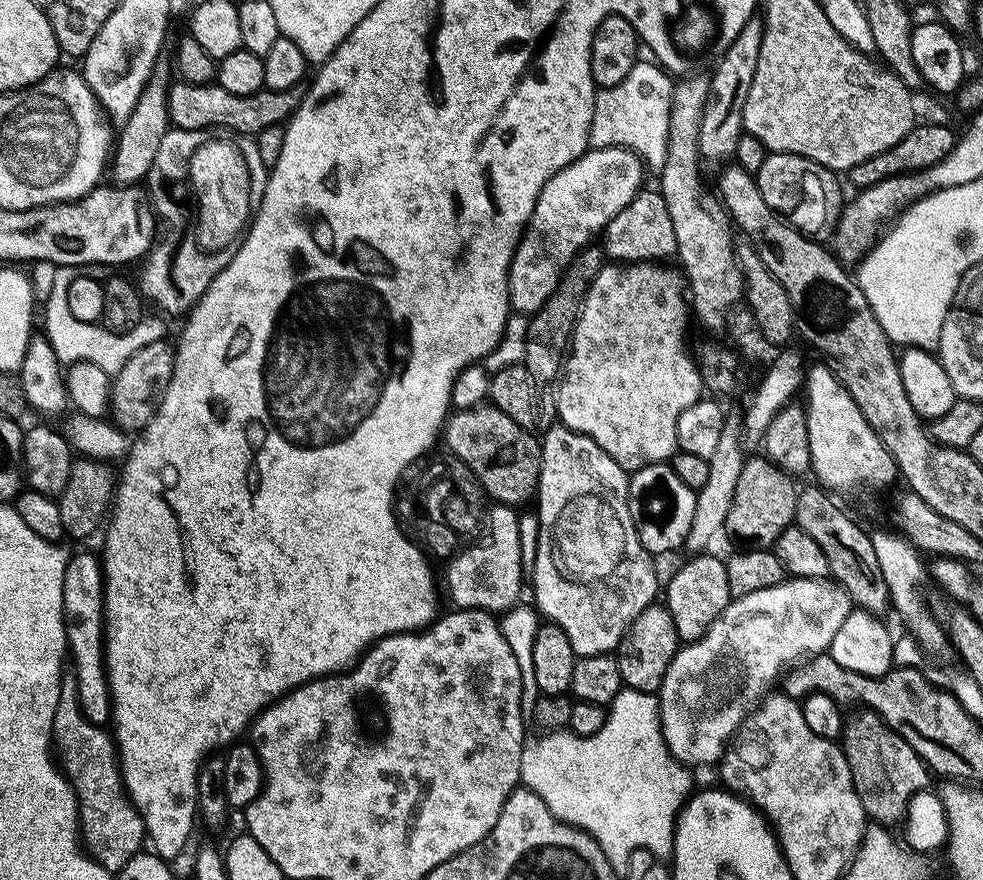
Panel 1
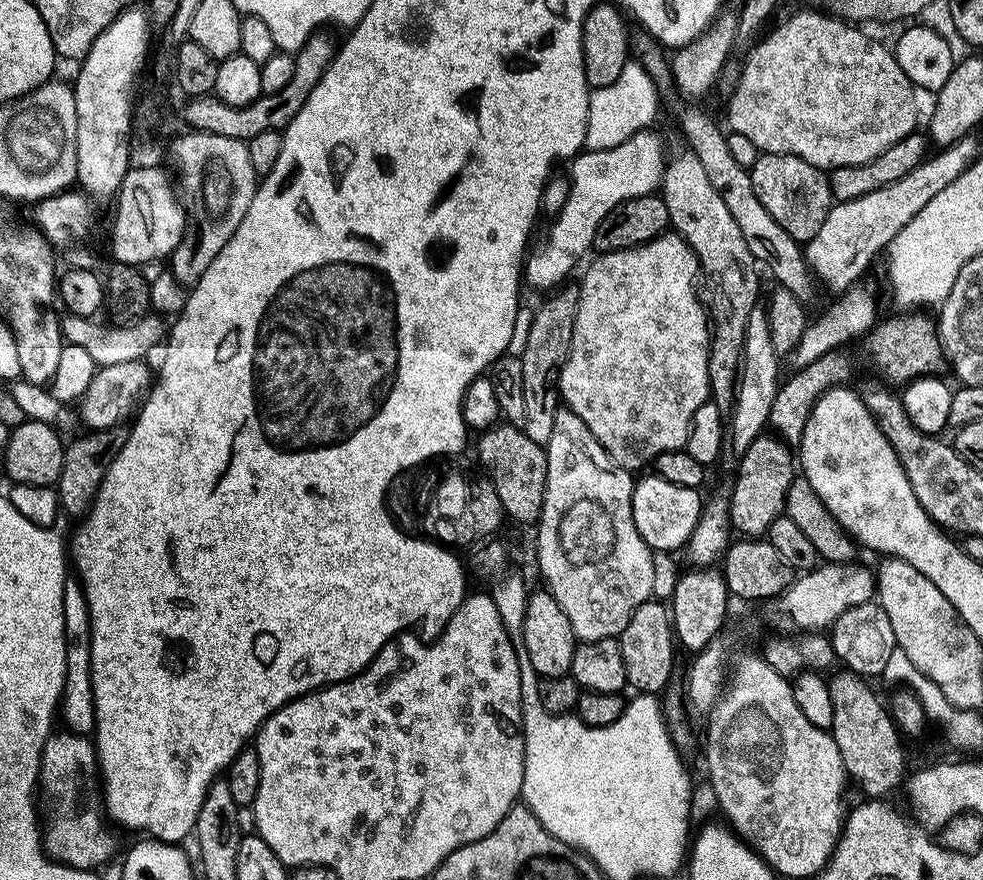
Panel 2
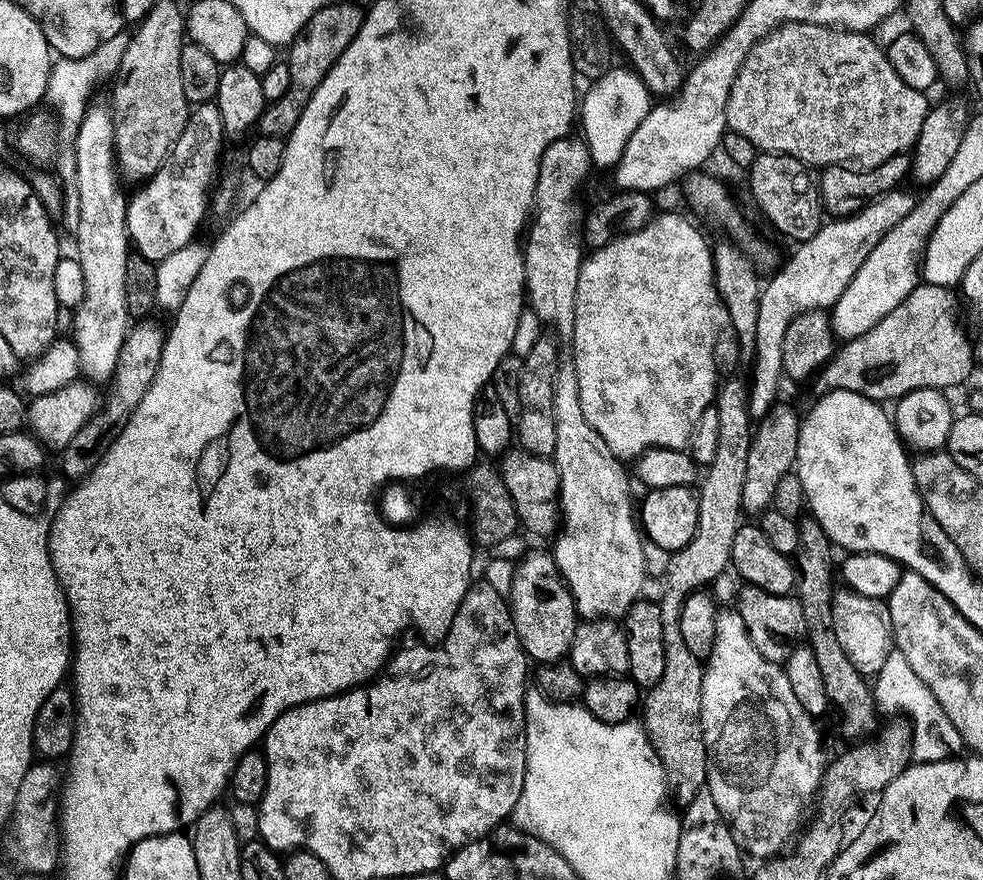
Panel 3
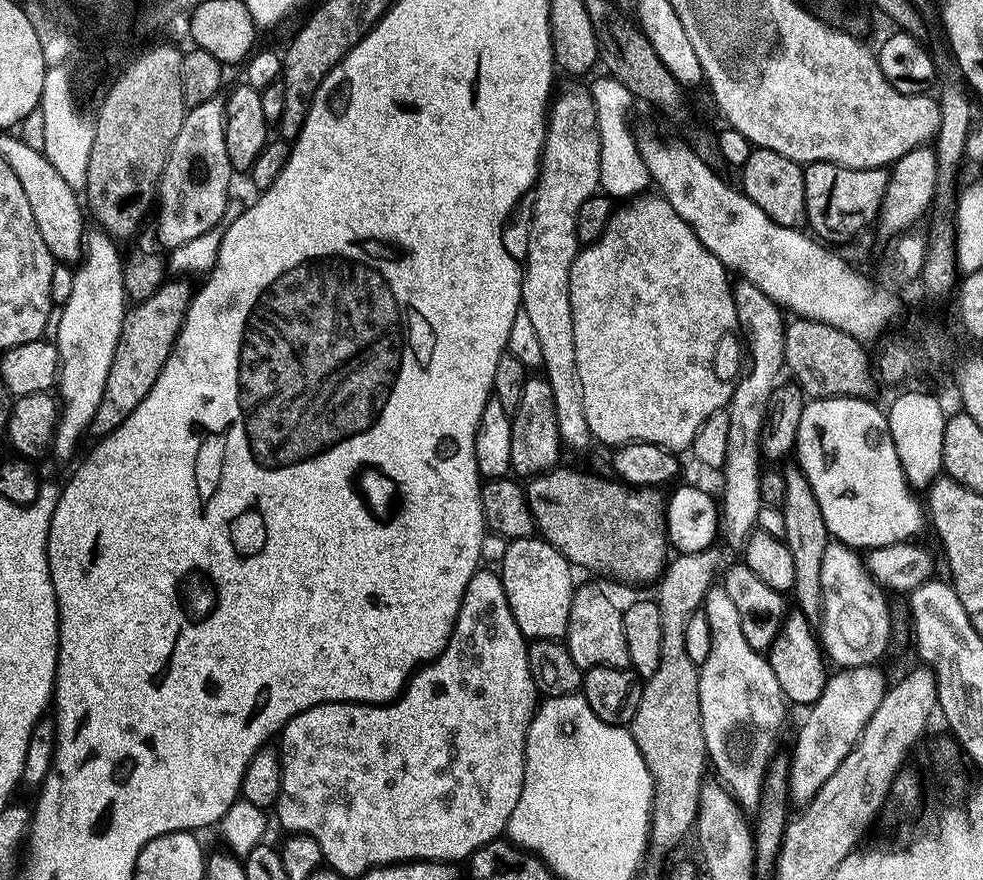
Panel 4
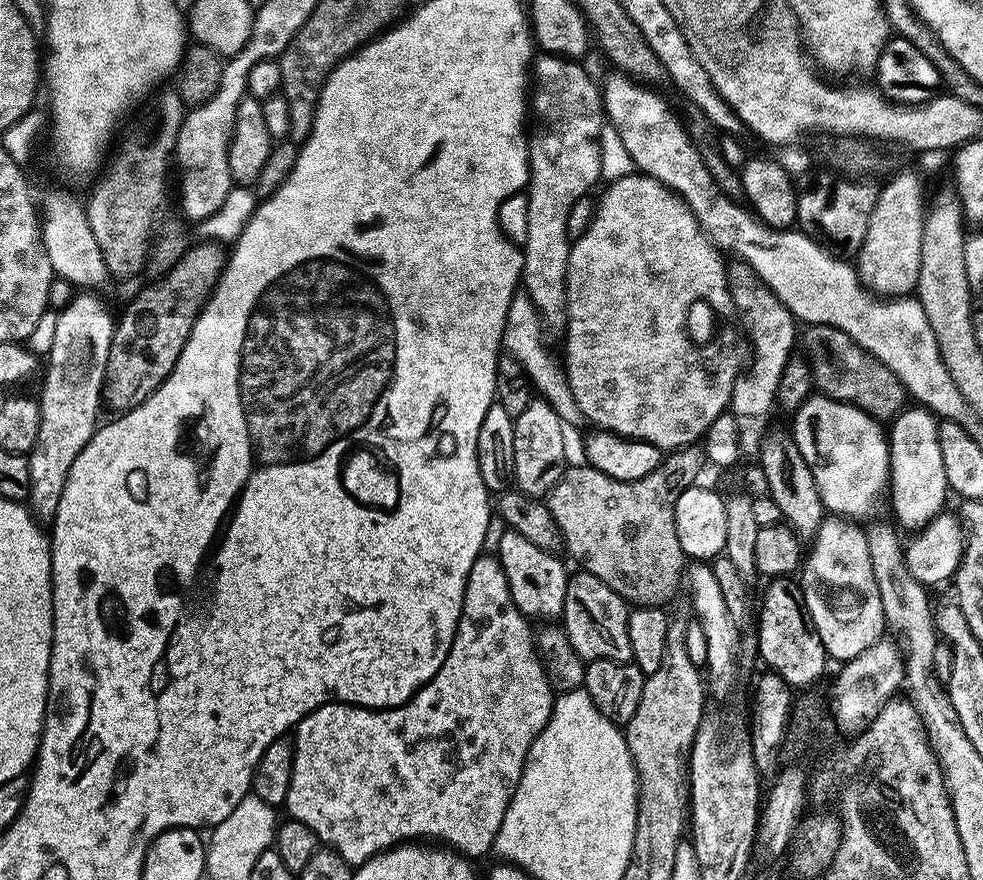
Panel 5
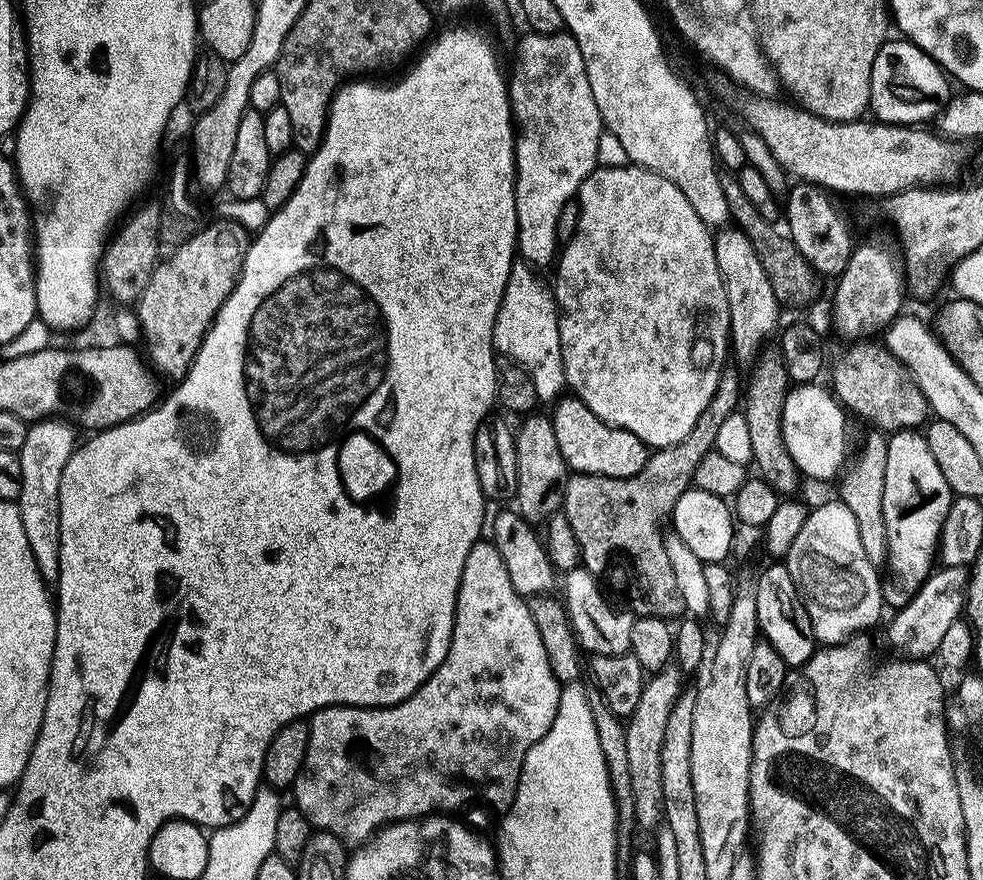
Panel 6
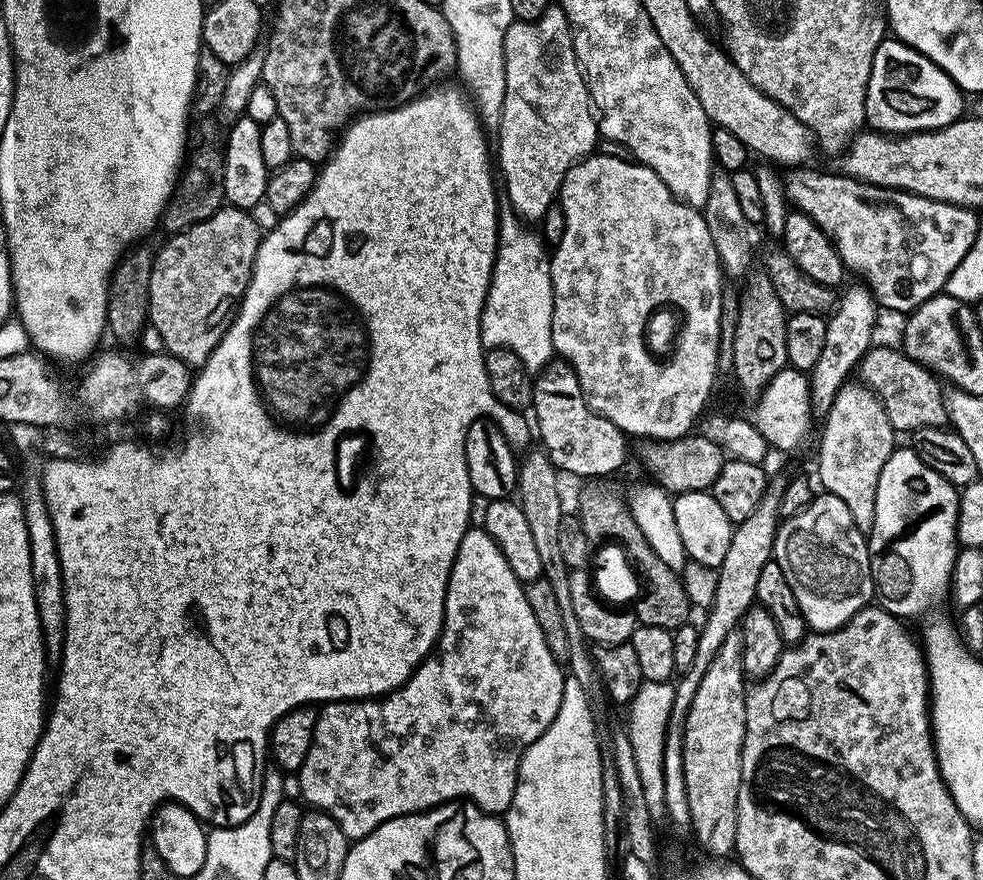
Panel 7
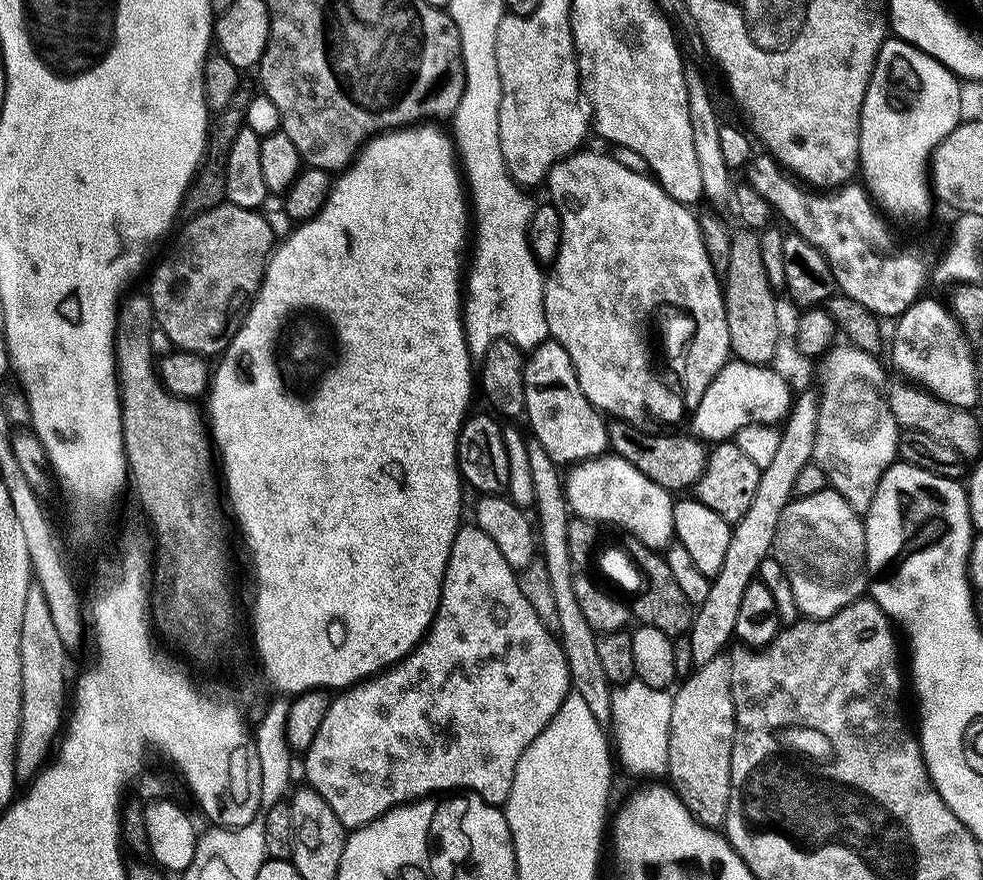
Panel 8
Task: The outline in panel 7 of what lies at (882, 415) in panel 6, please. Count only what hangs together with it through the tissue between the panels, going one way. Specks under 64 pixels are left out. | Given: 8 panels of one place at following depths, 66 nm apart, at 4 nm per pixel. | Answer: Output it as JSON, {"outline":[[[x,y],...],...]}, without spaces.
{"outline":[[[873,347],[860,364],[858,376],[882,402],[897,434],[915,434],[927,428],[949,427],[948,401],[945,389],[940,389],[941,381],[929,369],[911,360],[899,347]]]}

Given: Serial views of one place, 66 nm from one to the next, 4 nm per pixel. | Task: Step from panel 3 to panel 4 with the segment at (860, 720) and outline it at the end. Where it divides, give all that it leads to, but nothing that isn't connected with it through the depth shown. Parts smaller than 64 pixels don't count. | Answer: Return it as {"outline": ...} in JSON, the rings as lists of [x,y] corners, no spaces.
{"outline":[[[792,466],[784,472],[784,504],[782,511],[786,518],[785,539],[788,549],[794,554],[794,567],[796,568],[796,586],[794,597],[796,596],[795,607],[813,626],[823,625],[824,622],[824,595],[822,594],[822,572],[823,563],[826,562],[826,550],[830,543],[826,518],[822,518],[822,506],[818,506],[818,498],[814,496],[814,490],[806,478],[806,474],[800,467]]]}

